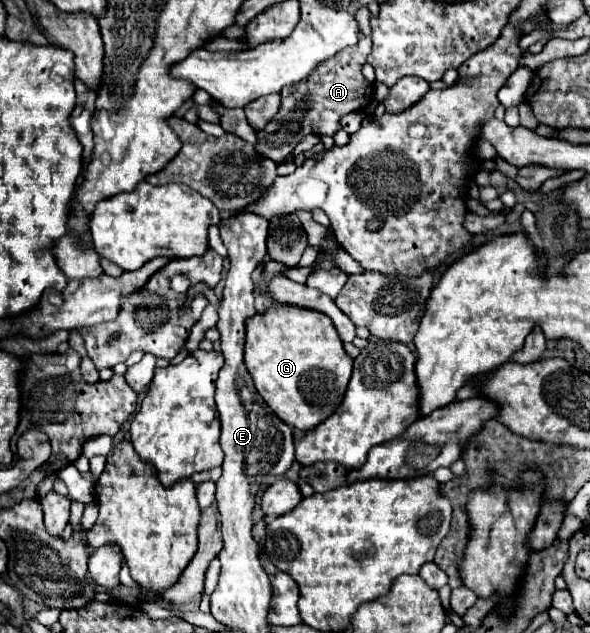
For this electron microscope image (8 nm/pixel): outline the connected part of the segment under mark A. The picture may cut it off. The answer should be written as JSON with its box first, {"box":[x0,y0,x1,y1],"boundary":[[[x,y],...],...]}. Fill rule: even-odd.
{"box":[257,36,373,164],"boundary":[[[359,36],[359,42],[353,46],[353,48],[345,48],[341,52],[337,52],[333,58],[321,62],[305,80],[297,82],[297,84],[291,84],[291,86],[285,86],[281,90],[281,112],[277,114],[277,120],[271,120],[261,132],[257,132],[257,154],[263,156],[263,158],[269,158],[273,160],[275,164],[281,164],[285,162],[285,158],[295,150],[295,146],[299,144],[299,140],[305,136],[305,134],[329,134],[333,136],[341,126],[339,126],[339,118],[343,114],[349,114],[349,112],[359,112],[363,108],[367,108],[367,104],[373,102],[373,84],[369,84],[363,74],[361,74],[361,66],[365,64],[367,56],[371,52],[371,38],[369,36]]]}

